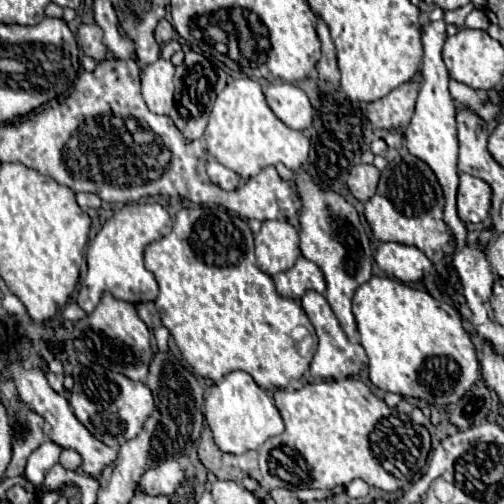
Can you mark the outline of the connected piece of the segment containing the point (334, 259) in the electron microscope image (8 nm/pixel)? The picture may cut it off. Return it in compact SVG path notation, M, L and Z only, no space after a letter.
M277 164L275 168L283 180L295 184L297 196L301 200L301 212L299 212L301 254L321 268L321 272L327 280L325 298L327 298L329 306L333 308L345 334L351 338L357 332L355 318L351 312L351 300L353 300L355 288L371 278L371 266L373 266L373 256L371 256L371 246L369 246L365 226L363 226L355 206L351 206L341 194L319 186L311 178L309 172L305 172L305 170L293 172L293 170L285 168L283 164Z

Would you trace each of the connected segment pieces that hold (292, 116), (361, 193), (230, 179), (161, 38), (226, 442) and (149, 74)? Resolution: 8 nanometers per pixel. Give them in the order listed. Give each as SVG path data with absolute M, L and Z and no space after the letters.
M277 82L269 84L263 94L275 116L281 118L289 128L303 130L311 126L313 106L301 88L289 82Z
M357 164L349 172L347 186L359 202L367 202L379 184L379 170L373 164Z
M211 160L211 162L207 164L207 174L209 174L209 178L211 178L217 186L221 186L223 190L235 190L235 188L237 188L239 176L237 176L233 170L229 170L227 166L223 166L221 162L217 162L217 160Z
M161 20L159 24L157 24L157 28L155 28L155 40L159 42L159 44L165 44L165 42L169 42L174 35L174 28L167 22L167 20Z
M241 370L229 372L221 382L211 386L209 396L205 400L205 418L213 432L215 444L223 452L231 454L245 454L249 450L255 450L267 438L277 436L285 428L283 418L273 404L273 398L269 398L265 390L261 390L255 380Z
M159 58L157 62L143 68L141 94L151 112L169 114L173 104L175 106L174 74L175 66L165 58Z

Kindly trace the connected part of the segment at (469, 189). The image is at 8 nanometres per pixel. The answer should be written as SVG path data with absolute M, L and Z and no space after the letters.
M463 172L459 174L457 212L465 224L483 222L489 216L491 198L493 198L493 190L485 180L475 178L471 174L463 174Z

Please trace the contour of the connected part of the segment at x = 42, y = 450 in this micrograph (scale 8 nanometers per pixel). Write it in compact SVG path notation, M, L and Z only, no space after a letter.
M51 440L43 442L27 460L27 466L25 466L27 480L33 484L43 484L45 474L59 462L59 452L61 448L55 442Z

